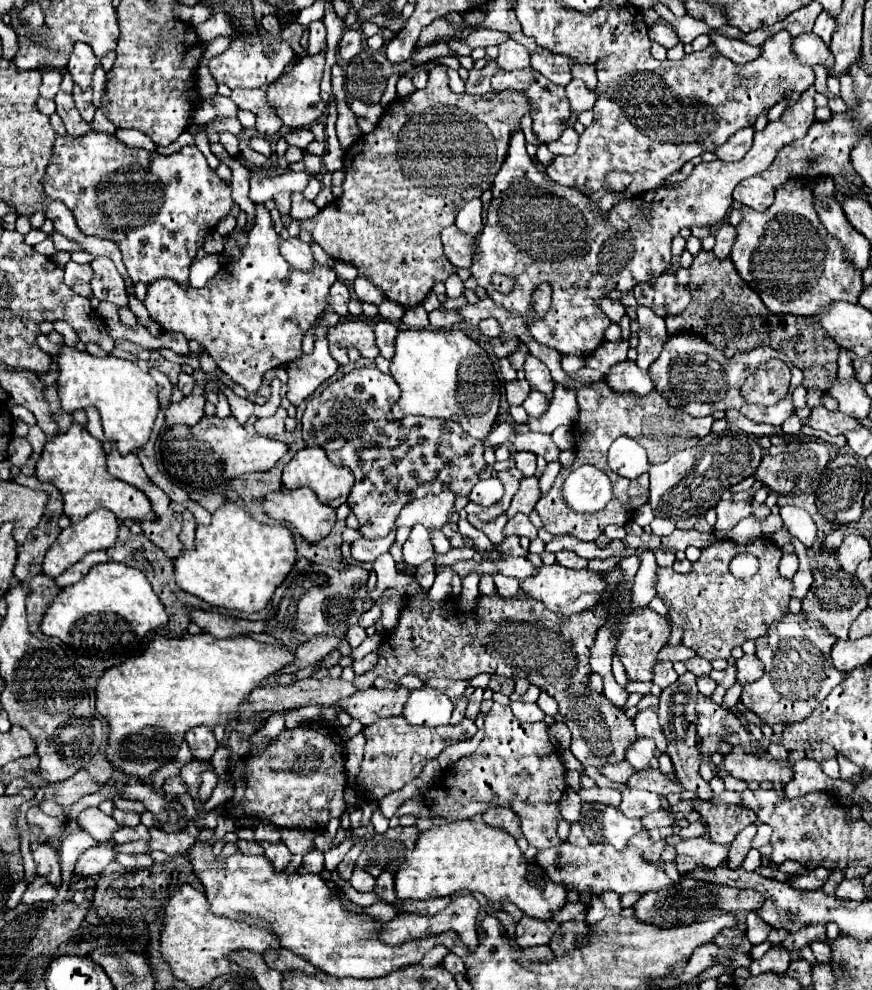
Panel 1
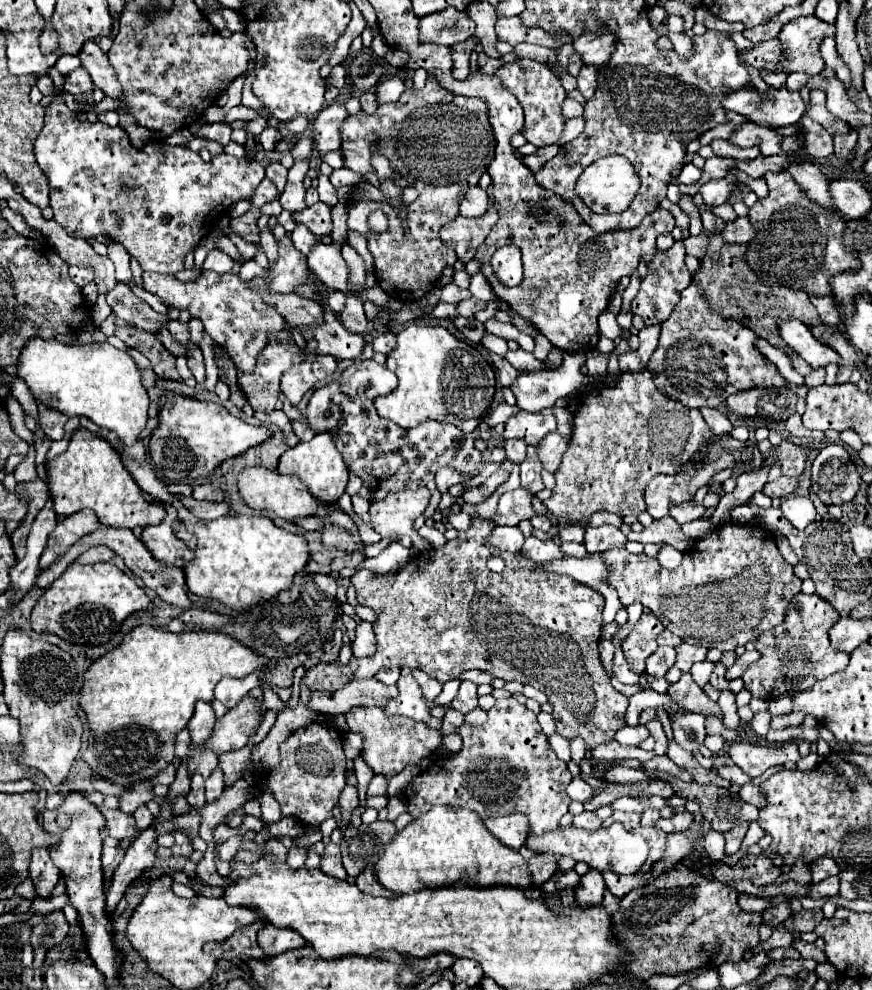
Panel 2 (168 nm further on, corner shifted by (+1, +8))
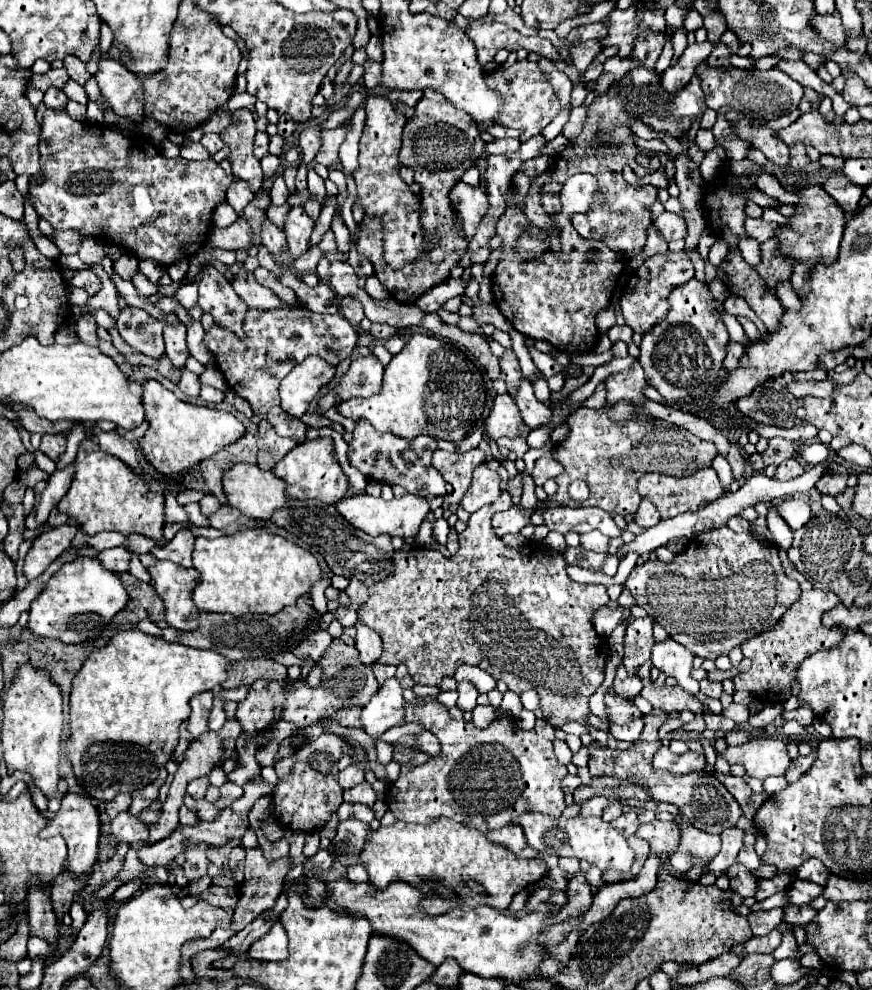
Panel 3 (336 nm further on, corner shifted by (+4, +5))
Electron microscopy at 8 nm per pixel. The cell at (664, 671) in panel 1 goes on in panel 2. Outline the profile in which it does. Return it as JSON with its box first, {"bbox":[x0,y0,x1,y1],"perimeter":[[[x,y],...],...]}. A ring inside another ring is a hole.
{"bbox":[645,647,675,677],"perimeter":[[[659,647],[647,659],[645,673],[651,677],[665,677],[665,673],[673,667],[673,663],[675,663],[675,649],[673,647]]]}

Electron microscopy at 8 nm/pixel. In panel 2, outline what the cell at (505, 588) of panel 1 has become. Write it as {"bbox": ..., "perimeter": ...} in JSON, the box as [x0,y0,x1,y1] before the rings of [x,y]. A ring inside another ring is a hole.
{"bbox":[487,527,523,551],"perimeter":[[[493,527],[493,533],[487,537],[487,545],[497,551],[521,551],[523,533],[519,527]]]}

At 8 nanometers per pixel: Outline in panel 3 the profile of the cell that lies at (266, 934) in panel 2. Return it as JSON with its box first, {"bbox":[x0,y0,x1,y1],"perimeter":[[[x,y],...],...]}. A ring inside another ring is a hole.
{"bbox":[248,922,288,962],"perimeter":[[[274,922],[272,930],[250,946],[248,956],[254,960],[268,960],[268,962],[284,960],[288,956],[288,934],[282,922]]]}

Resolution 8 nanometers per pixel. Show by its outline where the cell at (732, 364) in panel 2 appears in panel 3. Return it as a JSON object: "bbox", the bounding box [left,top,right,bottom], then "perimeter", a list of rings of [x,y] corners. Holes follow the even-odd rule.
{"bbox":[640,278,728,400],"perimeter":[[[696,278],[676,286],[668,296],[670,310],[650,332],[642,336],[640,358],[646,382],[666,400],[702,400],[712,396],[714,384],[724,378],[722,360],[726,356],[728,332],[720,312],[712,306],[710,290]]]}

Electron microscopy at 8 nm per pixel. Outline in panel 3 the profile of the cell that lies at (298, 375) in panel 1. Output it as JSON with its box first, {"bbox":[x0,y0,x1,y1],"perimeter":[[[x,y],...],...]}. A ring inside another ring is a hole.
{"bbox":[280,356,334,418],"perimeter":[[[310,356],[304,362],[296,364],[280,382],[282,408],[294,418],[304,416],[318,390],[326,386],[334,374],[334,366],[318,356]]]}

